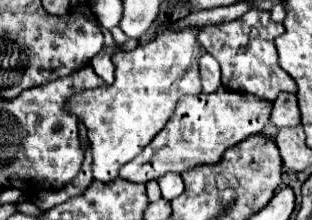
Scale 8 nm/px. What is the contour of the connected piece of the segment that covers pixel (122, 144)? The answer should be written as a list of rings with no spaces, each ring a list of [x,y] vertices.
[[[185,28],[185,30],[167,30],[161,36],[155,36],[145,46],[139,46],[131,52],[115,52],[115,82],[109,88],[97,88],[85,94],[79,94],[71,100],[69,110],[75,112],[79,118],[83,118],[87,130],[89,130],[89,144],[91,144],[91,170],[93,180],[99,182],[113,182],[119,176],[119,166],[133,160],[149,140],[158,134],[169,118],[173,116],[173,110],[177,106],[177,100],[185,94],[199,94],[201,92],[201,80],[199,80],[199,58],[205,54],[201,44],[197,42],[197,28]]]

